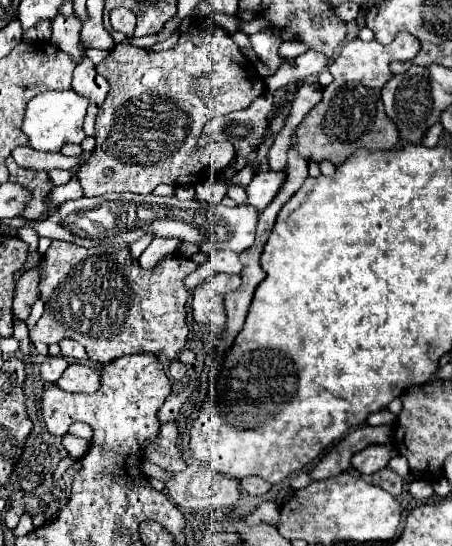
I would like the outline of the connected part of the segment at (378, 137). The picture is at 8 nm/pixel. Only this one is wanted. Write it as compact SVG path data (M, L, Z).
M407 31L399 33L393 43L381 45L377 41L361 41L355 37L329 63L333 83L323 89L321 101L305 115L297 127L297 151L307 161L331 161L341 165L357 147L389 149L399 143L399 131L393 119L385 115L381 89L393 77L389 63L395 59L413 59L419 53L419 43Z

